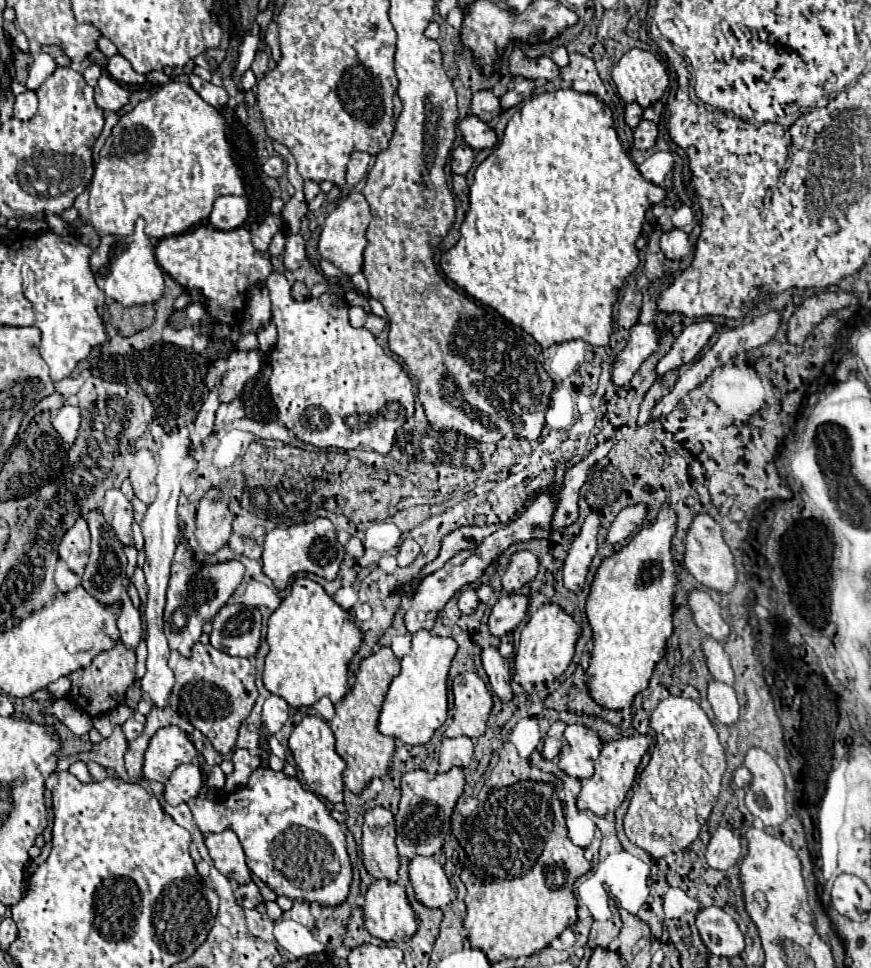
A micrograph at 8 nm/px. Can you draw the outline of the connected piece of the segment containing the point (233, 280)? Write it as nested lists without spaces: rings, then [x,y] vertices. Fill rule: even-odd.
[[[198,226],[186,234],[164,238],[156,246],[156,260],[186,290],[200,290],[206,298],[206,310],[210,316],[230,326],[238,326],[242,320],[248,284],[266,280],[272,272],[270,260],[254,250],[246,228],[222,232],[210,226]]]

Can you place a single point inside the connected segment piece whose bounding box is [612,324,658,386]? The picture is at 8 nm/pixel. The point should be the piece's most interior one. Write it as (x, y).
(643, 341)

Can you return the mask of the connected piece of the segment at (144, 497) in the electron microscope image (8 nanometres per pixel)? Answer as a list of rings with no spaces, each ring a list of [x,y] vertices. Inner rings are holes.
[[[142,448],[134,454],[130,482],[134,486],[134,494],[142,502],[150,504],[156,500],[156,454],[152,454],[148,448]]]

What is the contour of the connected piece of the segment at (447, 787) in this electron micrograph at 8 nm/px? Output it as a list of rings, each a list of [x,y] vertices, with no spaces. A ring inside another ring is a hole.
[[[452,768],[446,774],[430,774],[424,770],[414,770],[402,776],[402,796],[396,820],[396,848],[400,858],[414,856],[434,856],[440,852],[446,834],[450,832],[450,816],[456,800],[462,794],[464,774],[462,768]]]

